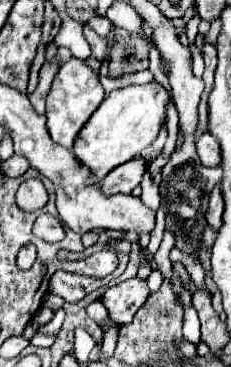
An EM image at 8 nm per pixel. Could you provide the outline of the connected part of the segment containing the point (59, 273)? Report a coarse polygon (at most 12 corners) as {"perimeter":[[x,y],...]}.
{"perimeter":[[128,254],[118,268],[100,279],[56,270],[50,290],[67,303],[79,302],[126,270]]}

